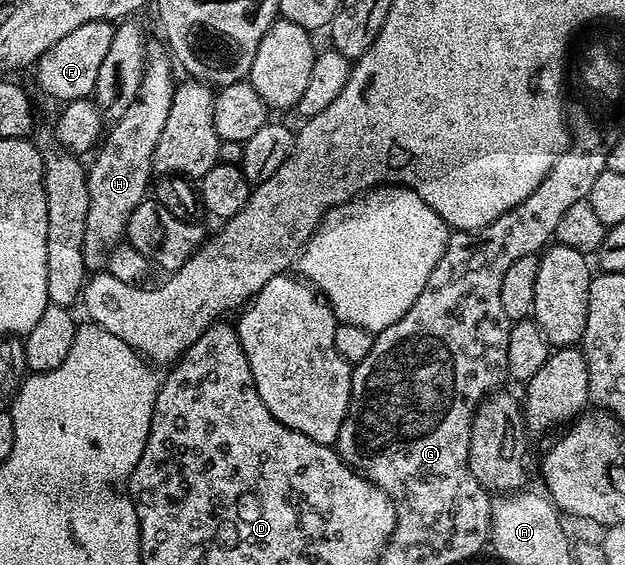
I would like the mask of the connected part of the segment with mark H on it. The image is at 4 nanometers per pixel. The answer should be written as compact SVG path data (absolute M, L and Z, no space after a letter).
M157 53L154 57L152 54L146 60L145 74L135 103L127 107L127 111L110 128L113 129L110 133L108 130L107 136L96 150L98 153L93 166L88 166L87 227L83 227L83 259L86 270L101 271L108 266L109 252L122 244L131 211L135 211L138 203L146 200L150 192L151 178L155 173L155 143L159 143L159 135L163 135L163 123L167 123L167 111L171 111L175 88L174 66L170 58L162 53Z

